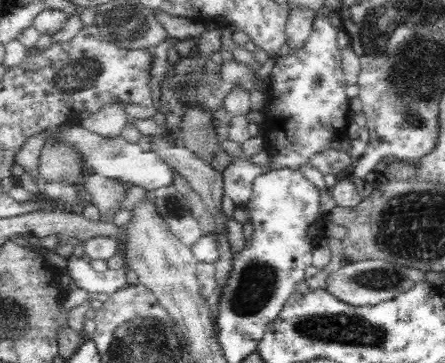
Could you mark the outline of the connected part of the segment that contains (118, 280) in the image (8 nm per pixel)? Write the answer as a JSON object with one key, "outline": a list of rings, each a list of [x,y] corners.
{"outline":[[[71,256],[67,258],[67,271],[71,273],[72,279],[77,287],[85,289],[92,295],[97,293],[114,293],[119,287],[126,284],[127,266],[108,268],[104,272],[96,272],[92,266],[83,258]]]}

